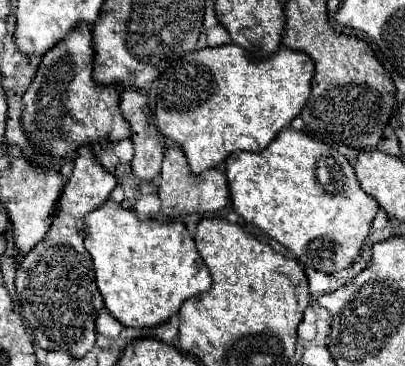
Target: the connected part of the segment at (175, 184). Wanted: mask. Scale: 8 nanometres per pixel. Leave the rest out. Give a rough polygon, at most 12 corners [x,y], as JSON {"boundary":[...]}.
{"boundary":[[169,145],[159,197],[169,219],[215,213],[229,203],[219,169],[193,175],[183,149]]}

